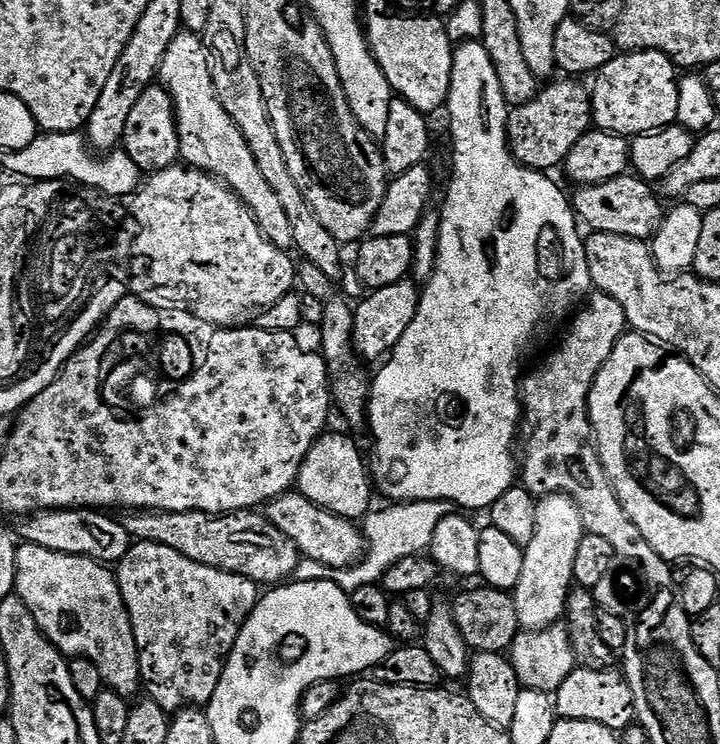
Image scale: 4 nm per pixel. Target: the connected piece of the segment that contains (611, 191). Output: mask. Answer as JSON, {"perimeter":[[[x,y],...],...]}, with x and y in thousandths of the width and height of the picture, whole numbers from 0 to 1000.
{"perimeter":[[[868,234],[840,247],[801,251],[800,263],[793,265],[793,272],[801,292],[810,300],[813,296],[822,312],[864,315],[869,320],[900,325],[915,309],[925,284],[924,276],[917,276],[918,265],[911,265],[906,253],[904,246],[890,242],[888,237]]]}

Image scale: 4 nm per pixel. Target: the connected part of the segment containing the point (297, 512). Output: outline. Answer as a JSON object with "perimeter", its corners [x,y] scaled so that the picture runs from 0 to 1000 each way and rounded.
{"perimeter":[[[415,659],[394,661],[372,673],[369,692],[374,702],[386,707],[386,712],[392,712],[392,718],[408,728],[421,751],[435,753],[454,763],[488,763],[506,751],[508,733],[504,714],[490,700],[447,685]]]}

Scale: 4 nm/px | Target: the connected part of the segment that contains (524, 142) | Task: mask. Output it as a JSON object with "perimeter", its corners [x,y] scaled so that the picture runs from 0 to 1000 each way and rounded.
{"perimeter":[[[778,105],[774,113],[761,113],[746,122],[744,129],[729,140],[718,140],[706,153],[706,200],[721,220],[729,220],[744,231],[760,233],[761,226],[776,227],[783,215],[797,202],[803,185],[808,185],[824,171],[822,165],[822,126],[815,117],[811,118],[804,106]]]}

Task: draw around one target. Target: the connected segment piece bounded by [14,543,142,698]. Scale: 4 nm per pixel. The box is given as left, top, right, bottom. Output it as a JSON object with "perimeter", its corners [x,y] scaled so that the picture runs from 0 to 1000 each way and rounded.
{"perimeter":[[[29,730],[22,739],[22,785],[21,800],[36,809],[42,825],[47,825],[47,836],[64,852],[90,884],[113,882],[136,895],[146,921],[164,934],[183,938],[196,929],[194,880],[189,872],[189,859],[183,837],[178,829],[175,815],[169,809],[167,789],[161,781],[160,767],[154,762],[139,758],[118,747],[86,745],[75,739],[64,739],[51,731]]]}

